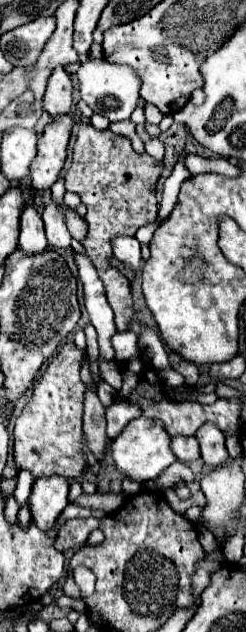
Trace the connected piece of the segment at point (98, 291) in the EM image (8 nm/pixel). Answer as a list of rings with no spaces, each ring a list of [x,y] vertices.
[[[75,254],[75,262],[79,268],[79,280],[83,282],[83,294],[85,294],[85,308],[89,312],[89,320],[97,328],[99,336],[99,354],[105,360],[113,360],[113,348],[111,348],[111,336],[117,332],[113,322],[113,310],[107,302],[105,288],[101,278],[97,276],[95,266],[87,256]]]

